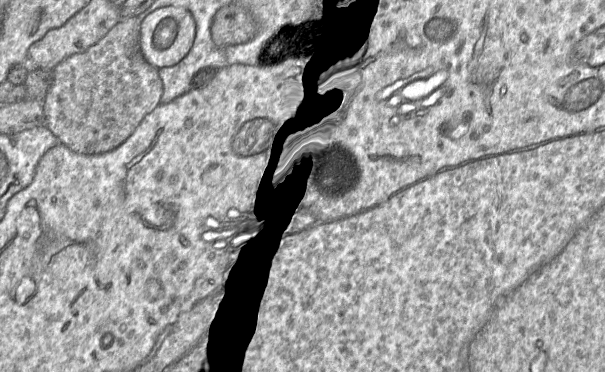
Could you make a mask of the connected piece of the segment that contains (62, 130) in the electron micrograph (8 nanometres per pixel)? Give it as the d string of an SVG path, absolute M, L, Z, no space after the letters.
M123 17L98 43L82 53L73 54L64 59L52 70L52 84L43 100L45 127L47 127L61 144L79 154L101 154L112 151L124 143L135 131L143 118L161 104L163 82L158 69L144 58L140 46L141 20L138 17Z

